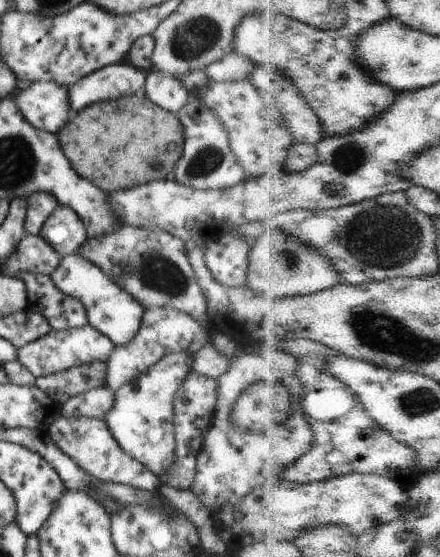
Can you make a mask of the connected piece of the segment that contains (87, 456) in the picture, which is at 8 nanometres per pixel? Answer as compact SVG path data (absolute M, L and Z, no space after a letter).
M62 416L58 421L54 421L47 429L50 439L54 441L62 451L82 471L86 471L88 475L105 481L108 483L117 483L136 487L137 489L156 491L159 489L161 481L157 475L154 475L140 461L136 461L134 457L128 455L118 441L112 437L106 421L98 418L79 417L70 418Z

